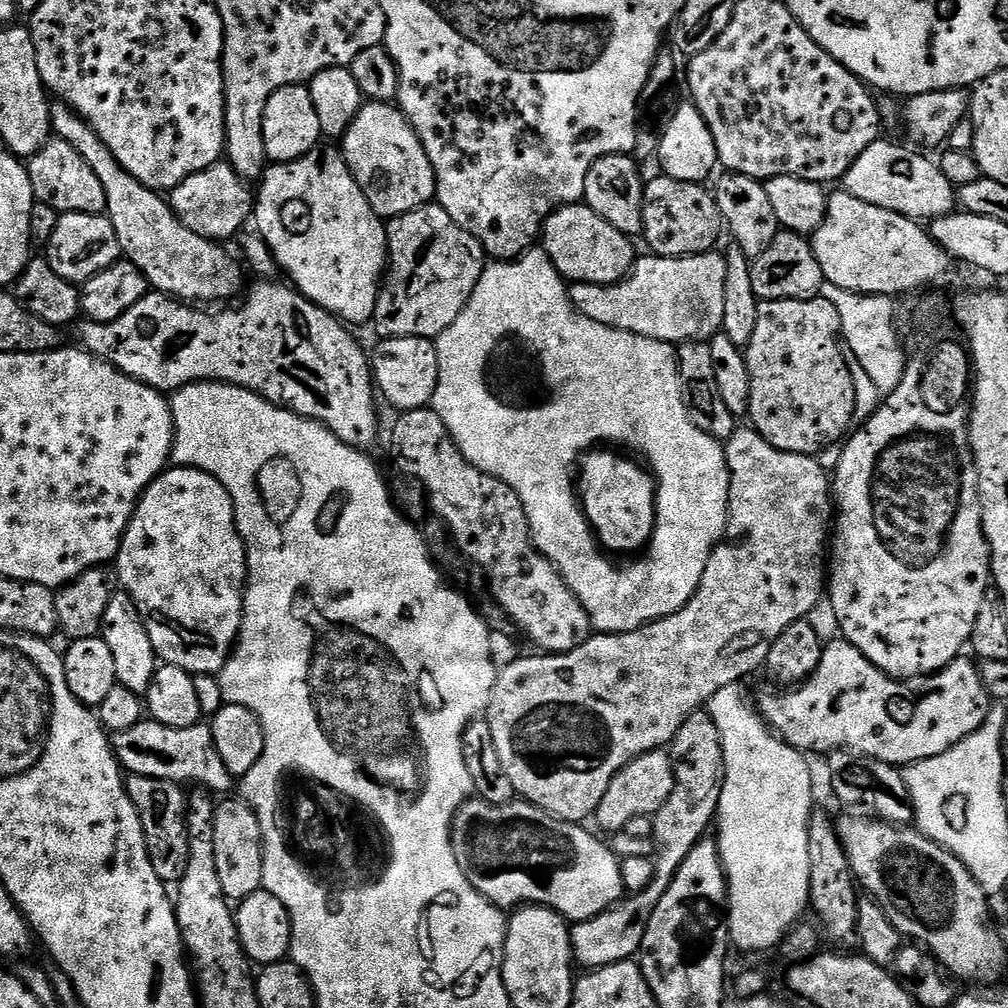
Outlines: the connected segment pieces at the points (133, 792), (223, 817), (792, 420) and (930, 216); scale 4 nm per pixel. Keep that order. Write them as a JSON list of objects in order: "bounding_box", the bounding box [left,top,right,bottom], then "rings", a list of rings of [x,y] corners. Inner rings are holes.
[{"bounding_box":[126,775,188,885],"rings":[[[129,775],[126,783],[130,802],[134,802],[134,810],[138,810],[138,818],[142,822],[142,834],[146,838],[150,862],[158,878],[163,880],[165,885],[175,885],[188,861],[188,824],[184,820],[185,789],[175,784],[173,780],[159,780],[145,776]]]},{"bounding_box":[214,798,264,902],"rings":[[[224,798],[216,804],[214,814],[214,866],[229,901],[239,902],[261,891],[264,883],[264,835],[254,810],[243,798]]]},{"bounding_box":[746,298,856,456],"rings":[[[823,298],[765,300],[761,302],[758,306],[758,322],[754,325],[754,338],[750,338],[746,349],[746,359],[748,361],[748,373],[750,374],[750,406],[748,407],[750,424],[760,433],[762,438],[766,438],[766,442],[770,442],[770,446],[774,446],[783,452],[793,452],[799,456],[816,456],[820,454],[823,448],[830,447],[835,440],[841,439],[840,441],[843,441],[845,439],[846,433],[853,427],[852,415],[856,412],[856,380],[852,377],[851,370],[848,369],[850,360],[842,347],[838,310],[834,310],[834,306],[830,306],[830,302],[826,302]]]},{"bounding_box":[843,138,958,222],"rings":[[[887,138],[866,146],[844,176],[843,191],[854,198],[862,198],[862,202],[870,202],[870,206],[897,212],[917,222],[931,222],[953,212],[958,204],[958,192],[950,182],[946,182],[946,174],[942,174],[939,163],[935,159],[927,160],[919,156],[924,154],[908,148],[891,144]]]}]

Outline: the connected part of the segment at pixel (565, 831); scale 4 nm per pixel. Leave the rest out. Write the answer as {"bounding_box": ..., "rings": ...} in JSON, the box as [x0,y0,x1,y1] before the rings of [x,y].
{"bounding_box":[452,798,625,922],"rings":[[[470,798],[456,811],[452,819],[452,849],[462,874],[466,874],[466,878],[474,886],[474,890],[478,890],[478,894],[482,894],[495,908],[515,910],[521,906],[539,906],[541,908],[552,908],[568,922],[589,920],[598,914],[602,914],[612,905],[620,903],[625,895],[625,890],[622,882],[622,870],[620,869],[621,857],[614,855],[611,847],[605,841],[603,844],[599,840],[599,838],[601,839],[599,835],[596,835],[597,837],[591,836],[584,827],[585,825],[580,822],[559,820],[557,816],[552,816],[549,812],[542,811],[541,808],[529,804],[523,798],[511,800],[509,804],[491,804],[479,798]]]}

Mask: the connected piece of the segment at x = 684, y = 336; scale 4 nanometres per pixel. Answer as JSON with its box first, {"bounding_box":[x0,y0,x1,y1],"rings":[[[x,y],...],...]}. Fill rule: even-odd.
{"bounding_box":[572,251,726,346],"rings":[[[719,251],[697,256],[641,255],[627,276],[616,284],[572,284],[572,305],[586,318],[602,322],[602,326],[617,328],[642,338],[654,338],[673,346],[685,342],[707,342],[724,327],[722,309],[726,295],[726,262]]]}

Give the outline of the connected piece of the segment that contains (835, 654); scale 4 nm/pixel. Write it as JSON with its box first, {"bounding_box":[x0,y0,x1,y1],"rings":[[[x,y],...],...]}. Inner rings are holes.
{"bounding_box":[754,638,990,766],"rings":[[[837,638],[831,642],[824,644],[824,653],[818,662],[818,666],[812,672],[812,675],[804,681],[803,684],[793,687],[791,690],[776,690],[780,692],[764,692],[760,697],[755,697],[754,703],[764,718],[764,723],[791,748],[799,748],[805,754],[813,754],[812,752],[821,752],[827,754],[837,750],[851,750],[860,752],[863,756],[870,758],[878,758],[887,764],[897,766],[907,766],[909,764],[918,763],[926,758],[934,758],[941,756],[946,750],[950,750],[958,742],[962,742],[962,738],[966,738],[970,734],[974,734],[974,730],[978,730],[978,726],[982,726],[982,722],[988,716],[990,701],[986,694],[986,686],[982,686],[982,678],[978,678],[978,670],[973,661],[964,660],[965,658],[957,658],[951,660],[940,672],[935,672],[932,676],[919,676],[913,680],[896,680],[892,676],[887,676],[882,670],[878,670],[878,666],[874,666],[865,658],[862,653],[848,643],[843,638]]]}

